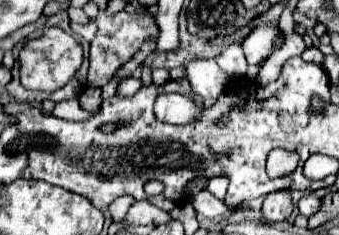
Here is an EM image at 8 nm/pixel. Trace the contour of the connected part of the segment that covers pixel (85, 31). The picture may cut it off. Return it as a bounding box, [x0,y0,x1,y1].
[72,21,96,41]

